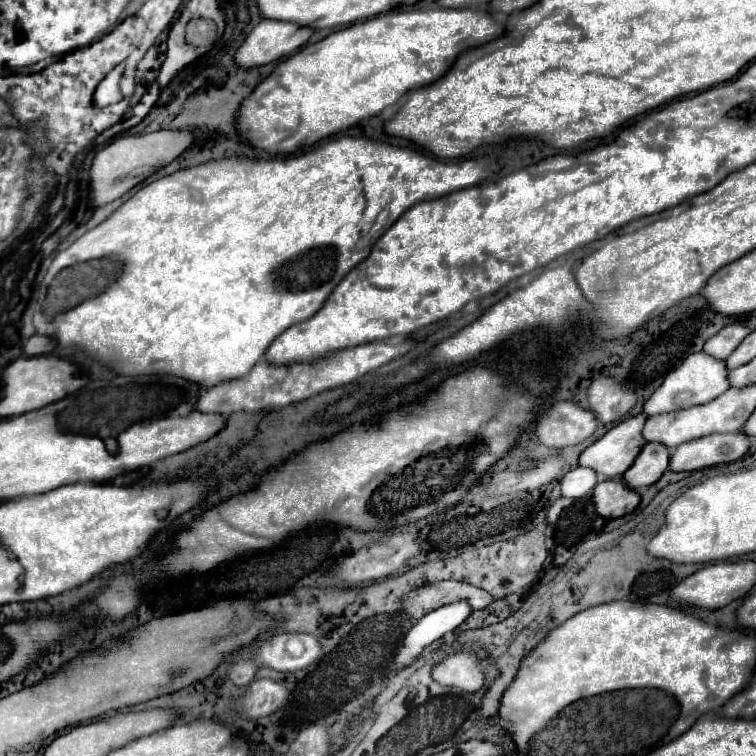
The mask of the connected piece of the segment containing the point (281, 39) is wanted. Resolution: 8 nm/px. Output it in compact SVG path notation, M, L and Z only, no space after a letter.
M262 19L234 53L234 63L242 69L260 67L294 53L310 39L310 27Z

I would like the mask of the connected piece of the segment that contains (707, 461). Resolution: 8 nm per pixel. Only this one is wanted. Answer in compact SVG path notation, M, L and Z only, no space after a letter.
M744 433L708 435L676 447L670 455L670 471L696 471L740 459L750 447Z

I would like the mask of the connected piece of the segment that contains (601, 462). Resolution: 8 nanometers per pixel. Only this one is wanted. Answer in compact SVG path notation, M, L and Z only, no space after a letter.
M644 413L618 423L602 439L580 453L578 465L594 469L600 481L622 477L646 443L642 437L644 423Z

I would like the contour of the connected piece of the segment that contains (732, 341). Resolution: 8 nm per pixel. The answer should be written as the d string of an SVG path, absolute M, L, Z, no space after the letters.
M740 323L728 325L728 327L724 327L720 333L716 333L714 337L710 337L704 343L704 353L712 355L714 359L726 359L742 343L742 339L748 333L750 333L750 329L740 325Z

